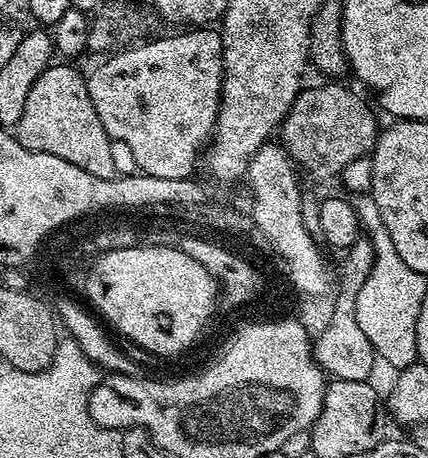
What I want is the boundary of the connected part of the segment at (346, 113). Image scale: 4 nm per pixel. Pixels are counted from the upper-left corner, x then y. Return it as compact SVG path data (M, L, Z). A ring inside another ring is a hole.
M335 81L323 84L301 89L279 128L279 141L288 156L319 181L349 168L363 156L364 160L374 150L381 132L381 125L375 122L376 110L371 110L353 90Z

